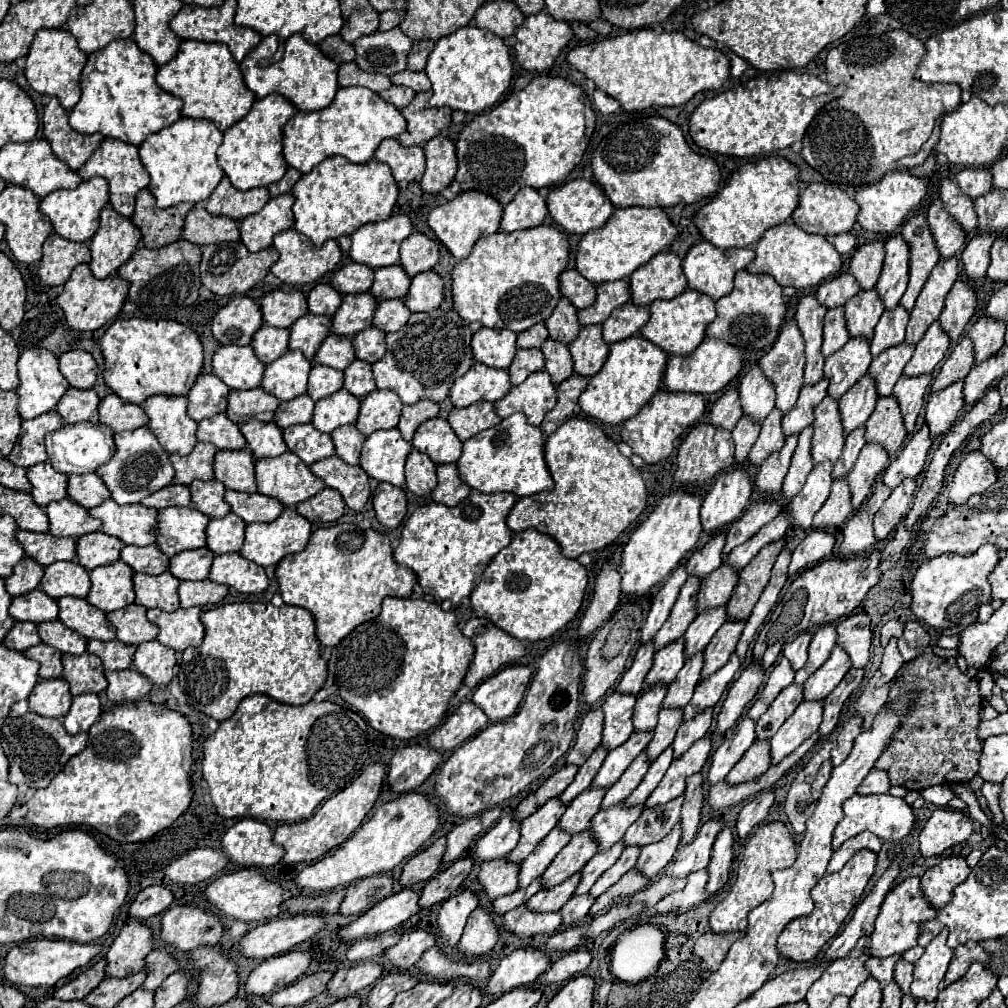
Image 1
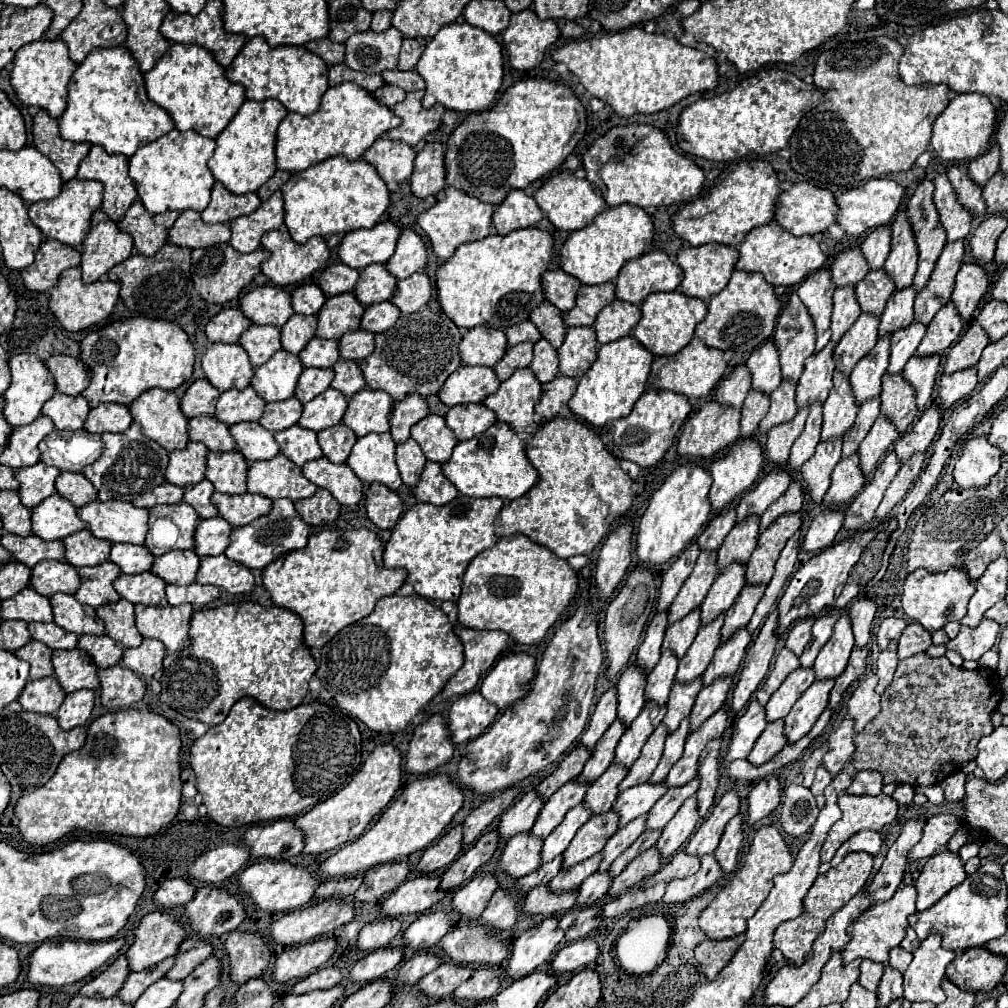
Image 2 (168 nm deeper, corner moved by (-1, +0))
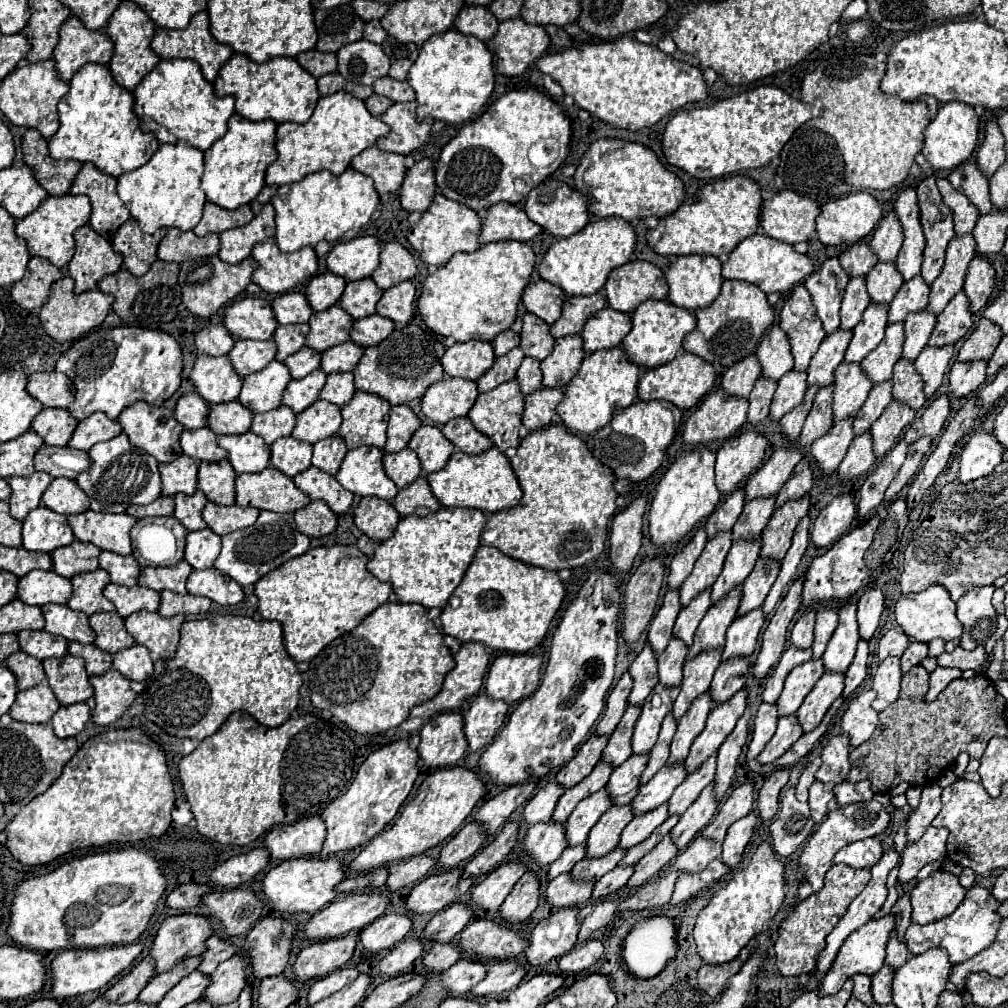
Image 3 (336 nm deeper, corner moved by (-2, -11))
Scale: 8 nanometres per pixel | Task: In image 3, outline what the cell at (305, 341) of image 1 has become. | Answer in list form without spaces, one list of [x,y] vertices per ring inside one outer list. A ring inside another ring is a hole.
[[[294,324],[294,326],[278,326],[274,332],[274,342],[276,342],[276,360],[284,362],[286,356],[298,352],[304,342],[306,342],[306,332],[308,324]]]

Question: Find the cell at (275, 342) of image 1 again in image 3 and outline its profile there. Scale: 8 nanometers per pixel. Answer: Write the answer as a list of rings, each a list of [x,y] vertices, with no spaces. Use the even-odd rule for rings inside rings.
[[[236,340],[234,348],[228,352],[232,368],[240,378],[264,368],[274,360],[274,356],[276,356],[276,344],[272,340],[268,342]]]

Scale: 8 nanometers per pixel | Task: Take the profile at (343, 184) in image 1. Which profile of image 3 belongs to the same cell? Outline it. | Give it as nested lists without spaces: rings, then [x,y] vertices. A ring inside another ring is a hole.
[[[352,168],[334,176],[328,170],[320,170],[304,176],[300,182],[280,186],[272,198],[276,210],[276,246],[282,252],[296,252],[302,246],[314,246],[322,240],[336,242],[348,230],[364,228],[380,198],[372,186],[372,180]]]

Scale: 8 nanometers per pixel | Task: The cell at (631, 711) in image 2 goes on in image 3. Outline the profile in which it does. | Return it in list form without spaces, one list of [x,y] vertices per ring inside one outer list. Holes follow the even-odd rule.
[[[646,642],[644,650],[636,656],[636,660],[630,664],[630,674],[634,678],[634,688],[630,692],[628,702],[632,704],[642,704],[646,700],[646,696],[654,690],[656,682],[658,682],[658,672],[656,672],[656,654],[650,648],[650,644]]]

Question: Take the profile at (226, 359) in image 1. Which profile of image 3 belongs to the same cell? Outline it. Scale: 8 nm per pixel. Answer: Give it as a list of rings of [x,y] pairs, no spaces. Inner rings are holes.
[[[200,354],[190,372],[190,380],[194,384],[194,390],[208,404],[236,400],[238,388],[242,388],[242,380],[236,372],[232,372],[230,360],[226,356],[212,358],[212,356]]]

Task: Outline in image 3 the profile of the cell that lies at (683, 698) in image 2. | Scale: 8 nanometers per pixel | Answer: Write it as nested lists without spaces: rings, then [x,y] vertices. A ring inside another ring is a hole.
[[[702,650],[698,656],[686,660],[684,664],[684,678],[682,678],[682,690],[674,702],[674,716],[676,720],[682,718],[682,714],[690,708],[690,704],[710,688],[710,682],[714,678],[714,672],[718,664],[722,662],[720,650]]]

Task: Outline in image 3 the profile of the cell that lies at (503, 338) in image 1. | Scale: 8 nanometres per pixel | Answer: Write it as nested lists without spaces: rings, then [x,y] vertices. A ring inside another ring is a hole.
[[[468,340],[468,342],[456,342],[454,346],[446,348],[440,364],[448,376],[458,376],[466,380],[476,380],[490,368],[494,362],[494,350],[490,348],[490,342],[480,340]]]

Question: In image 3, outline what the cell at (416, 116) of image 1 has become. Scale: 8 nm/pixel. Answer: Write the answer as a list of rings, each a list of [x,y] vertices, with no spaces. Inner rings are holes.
[[[398,102],[392,104],[384,114],[382,122],[388,124],[390,134],[386,138],[378,138],[376,146],[386,152],[410,154],[420,148],[430,132],[432,120],[418,122],[416,120],[416,104],[414,102]]]

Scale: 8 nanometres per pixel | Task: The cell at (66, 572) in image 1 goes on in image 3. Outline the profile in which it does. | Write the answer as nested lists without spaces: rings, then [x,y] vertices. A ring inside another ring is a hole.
[[[32,570],[18,580],[18,598],[42,598],[28,600],[26,604],[44,606],[48,602],[58,602],[70,598],[70,580],[58,576],[52,570]]]

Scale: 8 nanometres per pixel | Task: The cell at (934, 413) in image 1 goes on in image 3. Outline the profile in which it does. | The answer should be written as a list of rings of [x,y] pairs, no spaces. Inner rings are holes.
[[[986,360],[954,362],[950,370],[950,392],[956,398],[966,398],[986,380]]]

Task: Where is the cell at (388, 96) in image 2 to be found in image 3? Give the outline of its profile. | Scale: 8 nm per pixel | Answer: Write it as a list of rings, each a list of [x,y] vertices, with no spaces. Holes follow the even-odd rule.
[[[372,94],[370,98],[364,100],[364,104],[366,104],[366,108],[368,108],[368,112],[370,112],[372,116],[382,116],[382,112],[384,112],[392,102],[390,102],[386,96]]]

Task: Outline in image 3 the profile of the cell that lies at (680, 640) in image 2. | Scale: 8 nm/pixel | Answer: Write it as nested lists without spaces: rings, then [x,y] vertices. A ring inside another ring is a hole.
[[[710,588],[702,590],[686,608],[680,610],[678,614],[678,620],[674,624],[674,636],[682,638],[688,646],[692,644],[692,638],[694,638],[694,632],[702,620],[702,616],[706,614],[706,610],[710,608],[712,600],[710,600]]]

